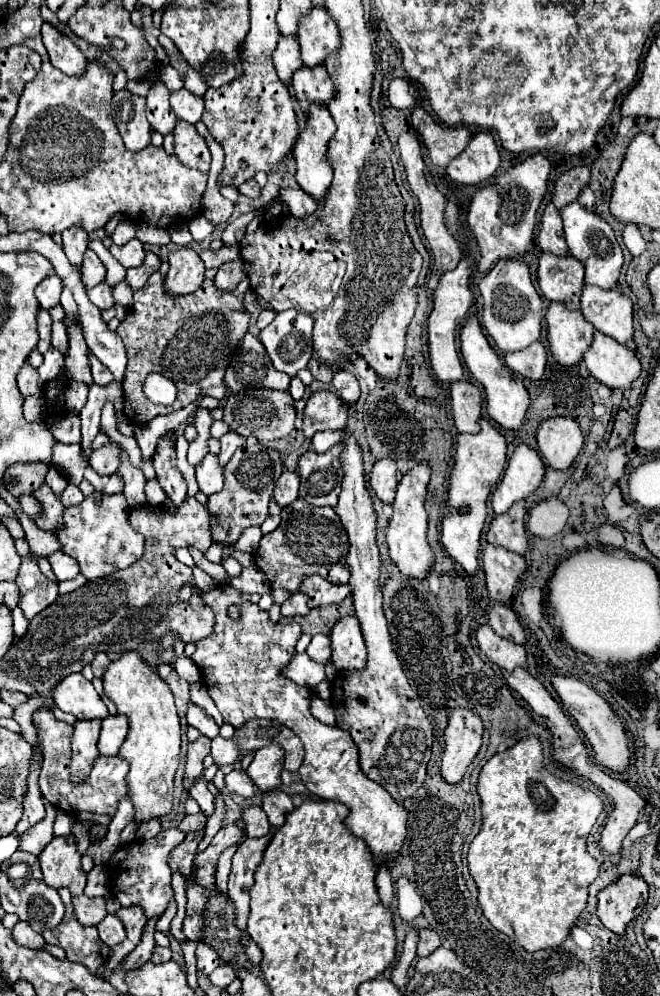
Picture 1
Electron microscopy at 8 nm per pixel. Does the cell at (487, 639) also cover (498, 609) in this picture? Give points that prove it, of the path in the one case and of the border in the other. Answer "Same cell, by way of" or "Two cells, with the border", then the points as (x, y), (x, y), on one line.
Two cells, with the border (485, 622), (489, 624), (489, 628), (492, 628), (499, 636), (505, 638), (512, 638), (516, 643), (523, 644)

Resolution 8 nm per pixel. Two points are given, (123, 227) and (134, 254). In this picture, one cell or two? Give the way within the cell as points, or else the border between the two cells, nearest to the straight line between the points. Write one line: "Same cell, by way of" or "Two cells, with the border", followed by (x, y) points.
Two cells, with the border (114, 244), (119, 245), (119, 247), (121, 247), (122, 245), (128, 243), (128, 241), (131, 241), (135, 238)

